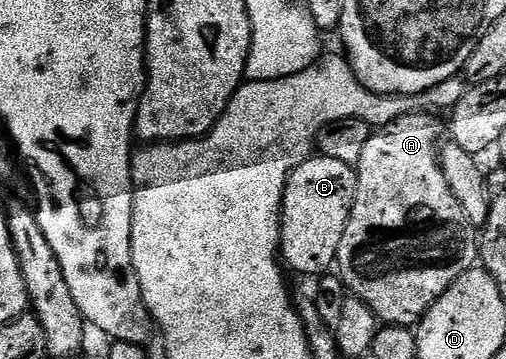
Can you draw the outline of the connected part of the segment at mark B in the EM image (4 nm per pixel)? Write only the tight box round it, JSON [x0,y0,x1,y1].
[281,153,358,275]

